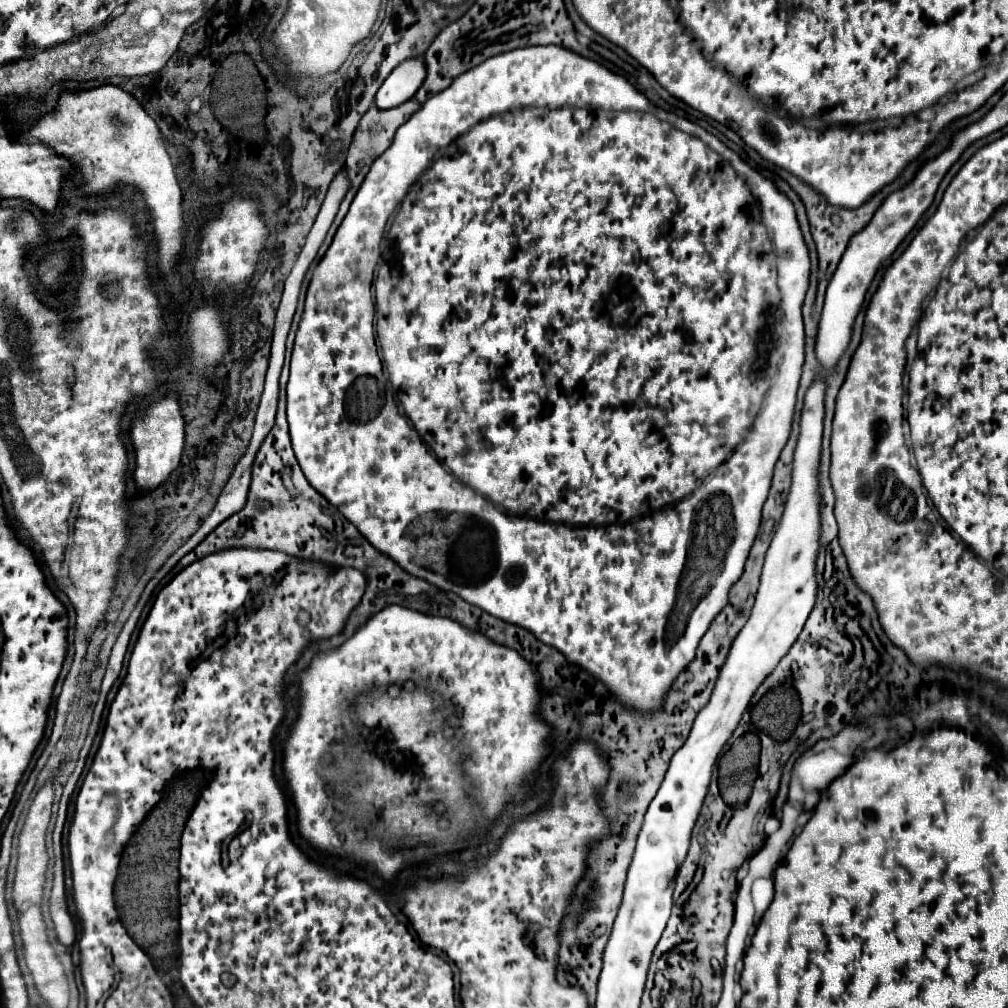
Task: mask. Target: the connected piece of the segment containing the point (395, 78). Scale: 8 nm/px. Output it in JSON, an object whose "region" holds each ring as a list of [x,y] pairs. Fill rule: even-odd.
{"region":[[[409,59],[403,61],[381,85],[375,95],[377,109],[393,109],[405,101],[421,87],[425,79],[425,65],[423,59]]]}

